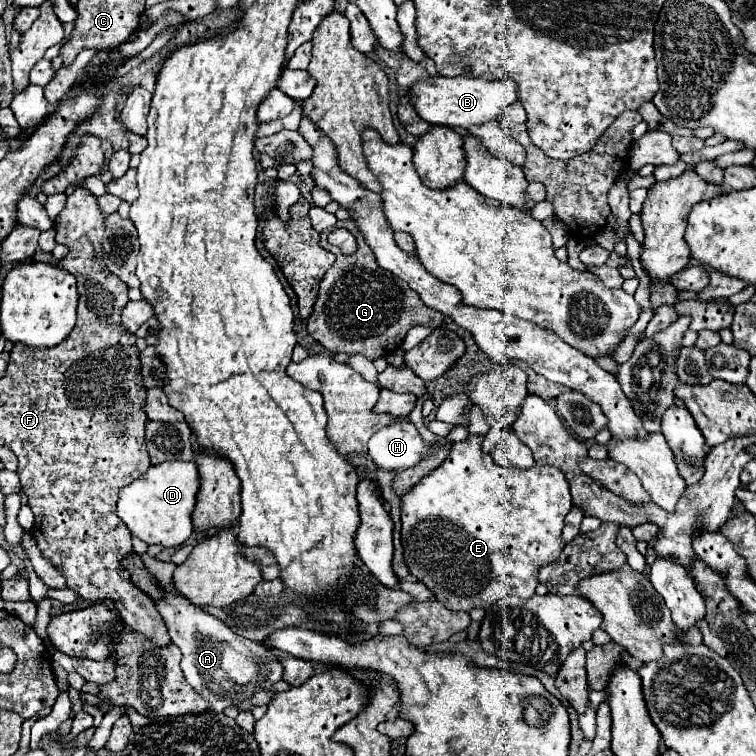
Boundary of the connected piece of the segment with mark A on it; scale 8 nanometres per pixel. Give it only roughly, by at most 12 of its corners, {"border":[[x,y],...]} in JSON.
{"border":[[142,555],[154,603],[194,691],[222,713],[274,695],[282,665],[262,643],[176,593],[176,565]]}

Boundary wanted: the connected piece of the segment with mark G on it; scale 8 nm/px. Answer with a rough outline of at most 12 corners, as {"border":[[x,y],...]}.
{"border":[[356,241],[320,281],[308,333],[330,353],[370,361],[444,315]]}

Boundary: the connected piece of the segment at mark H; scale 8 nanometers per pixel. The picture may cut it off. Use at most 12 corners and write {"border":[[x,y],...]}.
{"border":[[400,417],[370,437],[372,461],[388,471],[420,463],[430,445]]}

